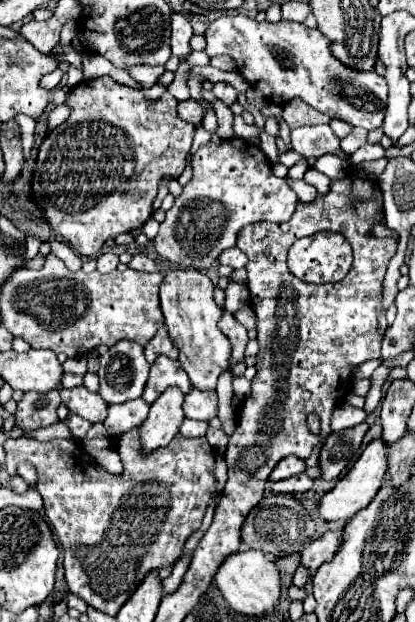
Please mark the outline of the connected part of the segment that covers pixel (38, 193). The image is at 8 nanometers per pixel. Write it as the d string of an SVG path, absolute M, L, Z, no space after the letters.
M97 77L75 85L67 95L71 115L65 123L47 133L39 145L31 177L31 201L41 209L47 225L59 233L79 255L95 257L107 239L141 229L151 217L151 205L157 195L157 183L163 175L179 177L185 169L195 127L177 115L177 99L163 93L157 101L145 101L143 95L111 77Z

